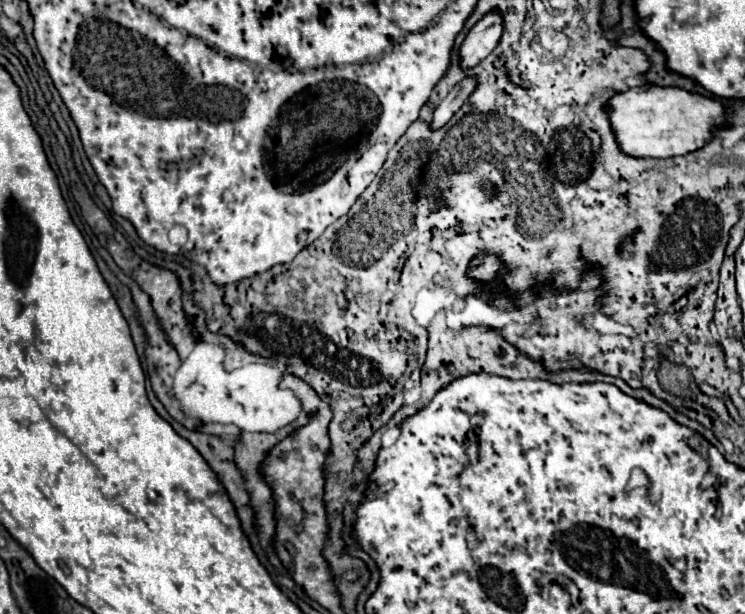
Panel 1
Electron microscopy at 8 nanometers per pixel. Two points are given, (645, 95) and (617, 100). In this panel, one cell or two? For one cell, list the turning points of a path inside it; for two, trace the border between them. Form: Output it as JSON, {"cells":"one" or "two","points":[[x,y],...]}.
{"cells":"one","points":[[631,107]]}

